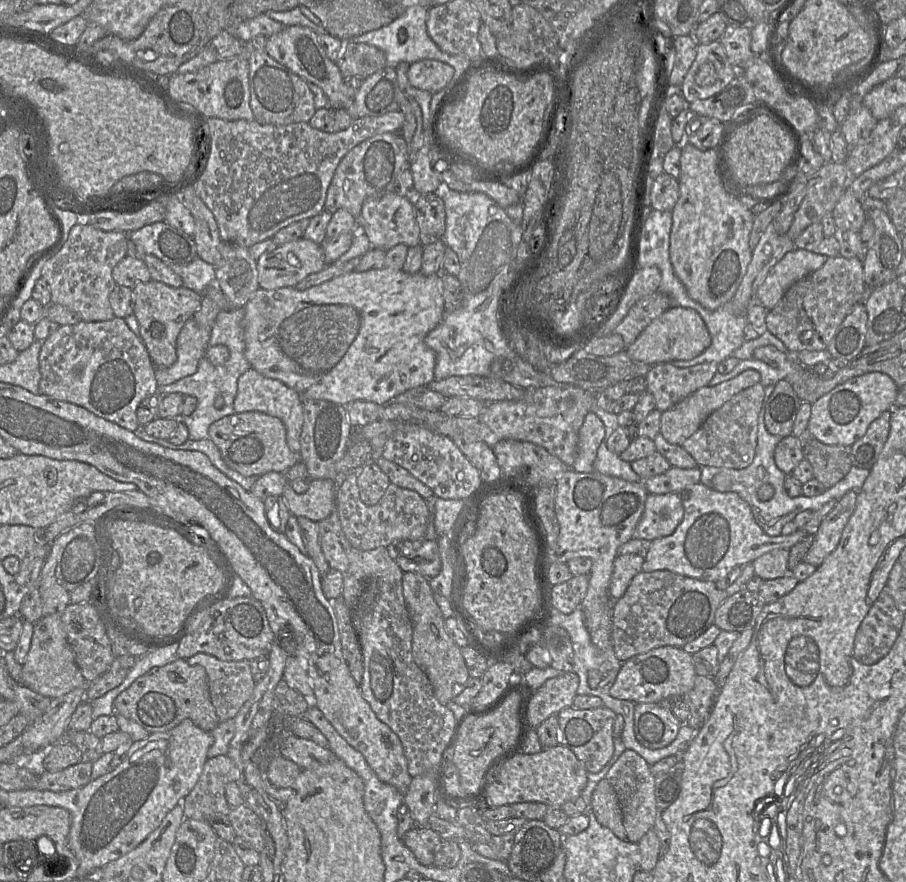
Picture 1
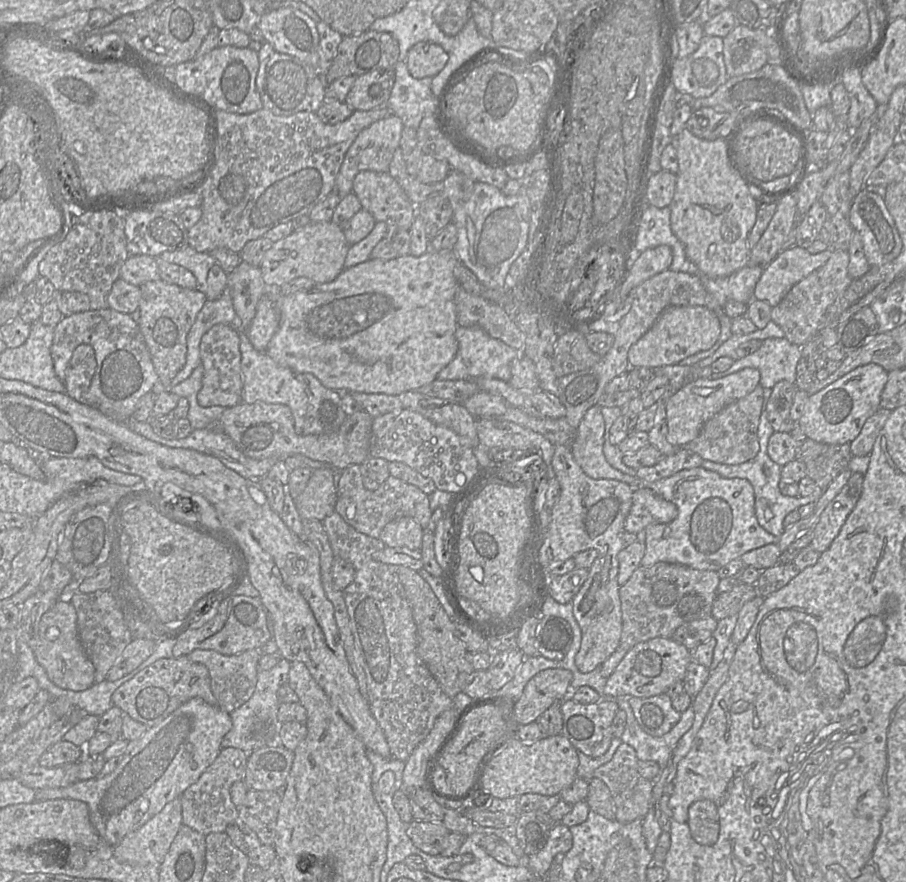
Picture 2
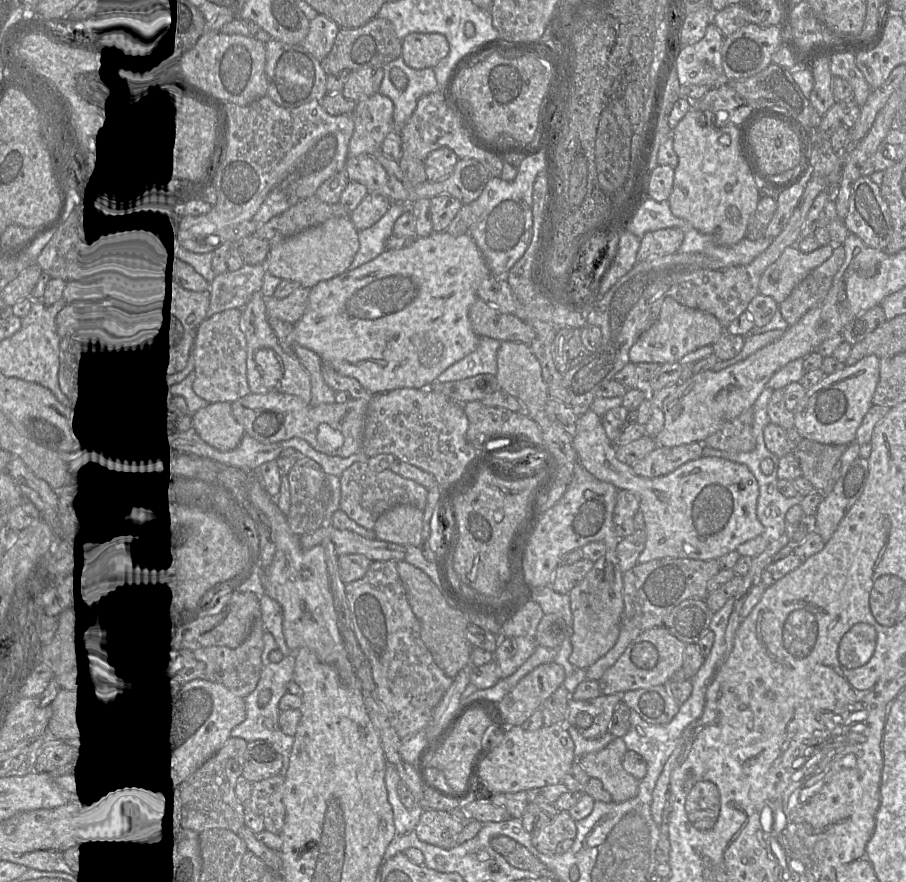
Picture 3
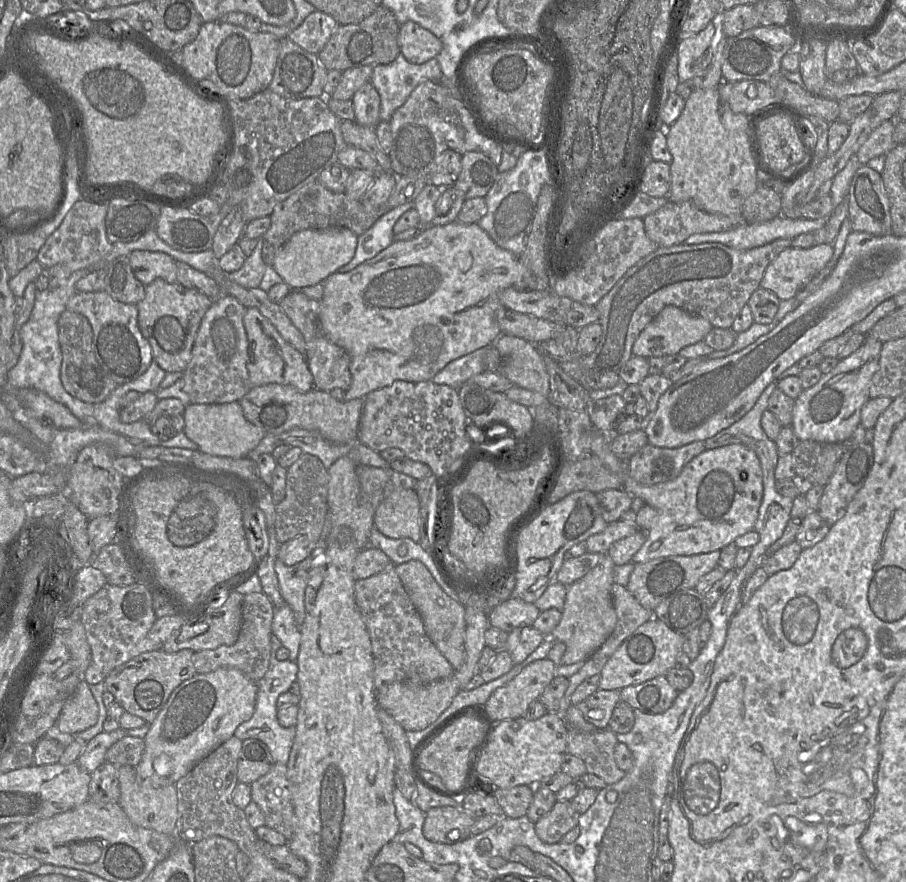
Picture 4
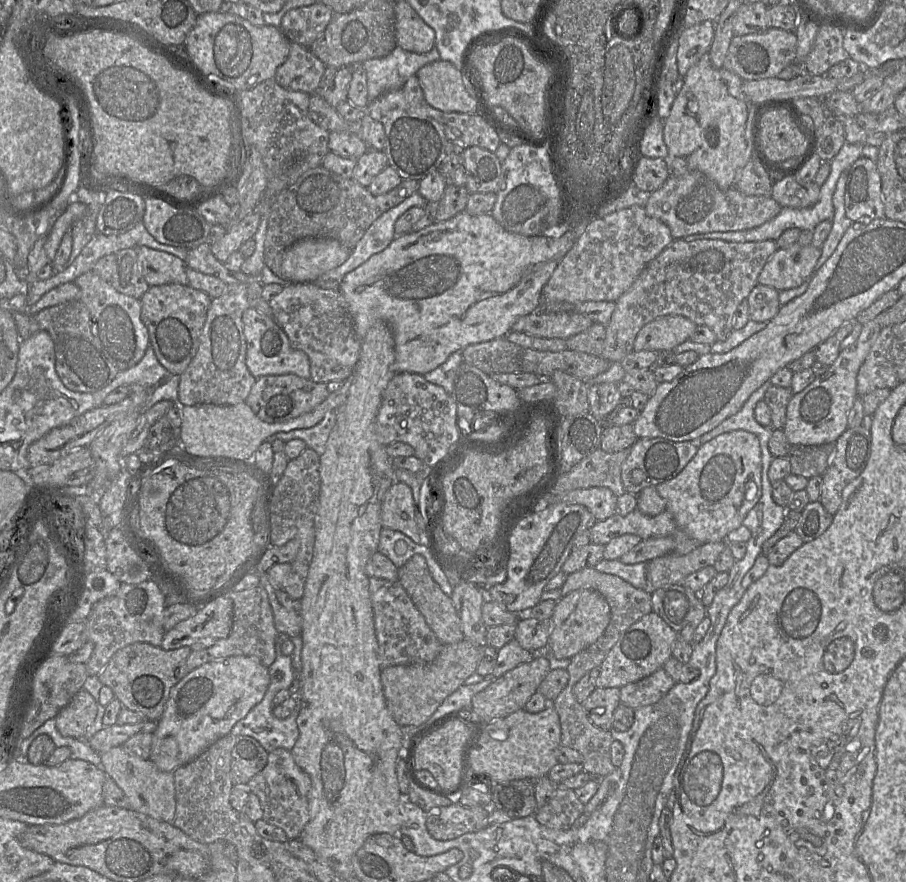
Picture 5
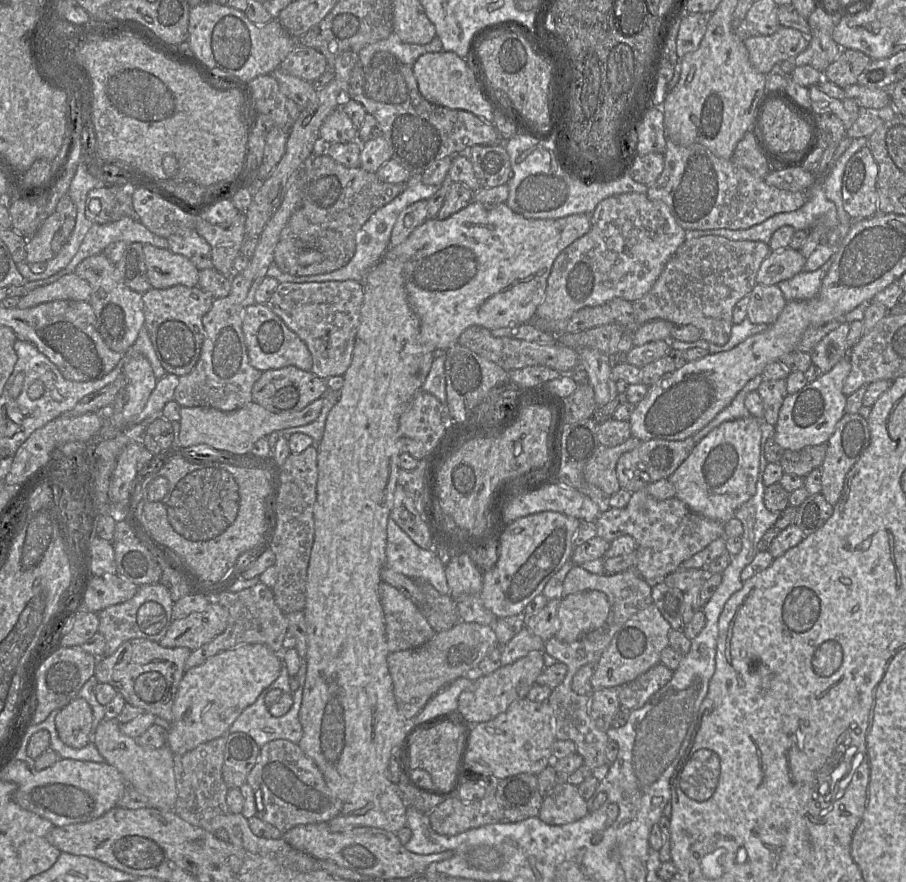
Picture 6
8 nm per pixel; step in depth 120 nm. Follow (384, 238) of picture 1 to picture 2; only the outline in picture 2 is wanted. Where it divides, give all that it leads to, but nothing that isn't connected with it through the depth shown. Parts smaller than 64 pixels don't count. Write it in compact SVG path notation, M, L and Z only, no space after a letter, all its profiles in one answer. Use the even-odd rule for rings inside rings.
M359 172L353 180L352 191L376 222L387 223L386 238L391 239L396 230L410 230L416 206L389 172Z

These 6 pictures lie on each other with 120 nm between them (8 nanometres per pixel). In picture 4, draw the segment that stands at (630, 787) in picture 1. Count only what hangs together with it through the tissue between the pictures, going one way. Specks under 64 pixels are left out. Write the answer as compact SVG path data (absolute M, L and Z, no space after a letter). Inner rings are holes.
M568 725L567 752L580 757L585 762L587 772L599 776L608 785L626 775L614 758L617 743L616 733L609 728L587 733Z

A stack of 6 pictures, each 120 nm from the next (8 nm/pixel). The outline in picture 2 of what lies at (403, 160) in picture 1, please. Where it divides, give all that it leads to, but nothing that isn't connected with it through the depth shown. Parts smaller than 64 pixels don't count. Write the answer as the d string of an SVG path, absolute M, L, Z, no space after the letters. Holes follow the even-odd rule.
M395 114L378 120L363 129L347 150L331 192L336 193L342 199L352 192L353 180L359 172L365 170L388 172L393 154L397 148L400 148L402 130L403 123Z

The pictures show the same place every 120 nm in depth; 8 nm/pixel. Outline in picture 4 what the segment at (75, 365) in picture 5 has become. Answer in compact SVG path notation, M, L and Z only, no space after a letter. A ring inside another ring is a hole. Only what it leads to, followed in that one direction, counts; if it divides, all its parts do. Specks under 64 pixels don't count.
M65 309L58 320L59 342L62 351L60 378L66 391L84 402L103 402L118 384L108 376L94 353L93 329L88 319L80 313Z

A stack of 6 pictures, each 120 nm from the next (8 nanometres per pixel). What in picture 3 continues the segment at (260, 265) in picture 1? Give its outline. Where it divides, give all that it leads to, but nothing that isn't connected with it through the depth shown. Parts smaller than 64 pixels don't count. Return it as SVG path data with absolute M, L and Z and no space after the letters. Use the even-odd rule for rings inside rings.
M349 217L331 218L279 243L272 244L264 261L264 267L267 272L281 280L290 280L299 283L301 287L312 288L320 281L331 279L347 271L358 249L358 230L354 227Z

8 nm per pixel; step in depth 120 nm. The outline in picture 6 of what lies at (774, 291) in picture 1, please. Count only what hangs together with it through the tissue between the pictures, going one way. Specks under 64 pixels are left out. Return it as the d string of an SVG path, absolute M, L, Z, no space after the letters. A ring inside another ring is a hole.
M790 247L771 252L760 265L756 283L777 285L783 280L788 280L804 271L806 260L799 250Z

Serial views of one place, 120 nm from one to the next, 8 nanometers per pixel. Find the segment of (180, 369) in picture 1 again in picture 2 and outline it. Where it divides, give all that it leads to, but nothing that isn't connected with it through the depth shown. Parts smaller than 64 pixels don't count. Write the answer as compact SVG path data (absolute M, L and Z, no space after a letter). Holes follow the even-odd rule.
M228 287L225 288L217 300L206 300L199 311L194 324L187 335L187 355L184 367L172 379L168 388L161 381L157 381L151 392L160 394L187 379L193 370L201 364L200 341L203 335L216 324L233 325L237 321L232 296Z

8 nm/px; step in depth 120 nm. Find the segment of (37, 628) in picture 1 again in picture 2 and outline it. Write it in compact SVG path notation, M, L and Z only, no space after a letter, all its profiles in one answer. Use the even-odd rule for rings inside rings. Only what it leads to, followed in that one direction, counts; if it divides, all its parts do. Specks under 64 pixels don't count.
M61 596L54 606L42 616L39 623L38 645L34 649L34 655L37 662L45 669L50 681L61 689L78 692L90 688L95 683L95 667L80 642L77 613L69 597Z

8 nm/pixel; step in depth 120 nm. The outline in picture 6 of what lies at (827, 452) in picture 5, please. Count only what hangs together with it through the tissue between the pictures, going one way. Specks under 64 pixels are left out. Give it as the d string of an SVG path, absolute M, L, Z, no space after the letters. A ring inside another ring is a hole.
M822 443L807 446L798 451L785 450L779 464L784 473L805 477L813 469L821 467L827 448L827 443Z

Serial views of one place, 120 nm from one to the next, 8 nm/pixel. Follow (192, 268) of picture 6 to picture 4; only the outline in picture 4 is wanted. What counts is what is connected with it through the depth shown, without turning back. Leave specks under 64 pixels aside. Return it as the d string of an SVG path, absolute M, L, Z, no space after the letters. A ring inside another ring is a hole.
M135 250L129 255L135 277L145 286L161 278L168 283L177 282L177 261L160 251Z

